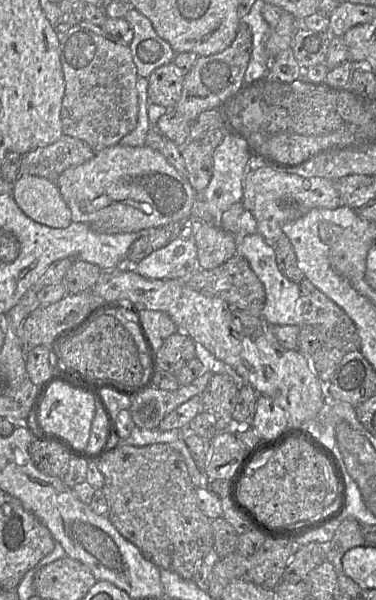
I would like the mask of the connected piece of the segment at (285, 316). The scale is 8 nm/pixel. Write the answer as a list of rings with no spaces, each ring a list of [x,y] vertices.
[[[260,234],[246,235],[237,238],[236,254],[244,257],[254,274],[265,289],[265,305],[261,316],[270,325],[280,326],[303,326],[300,306],[299,284],[286,278],[279,270],[273,244],[267,242]]]

